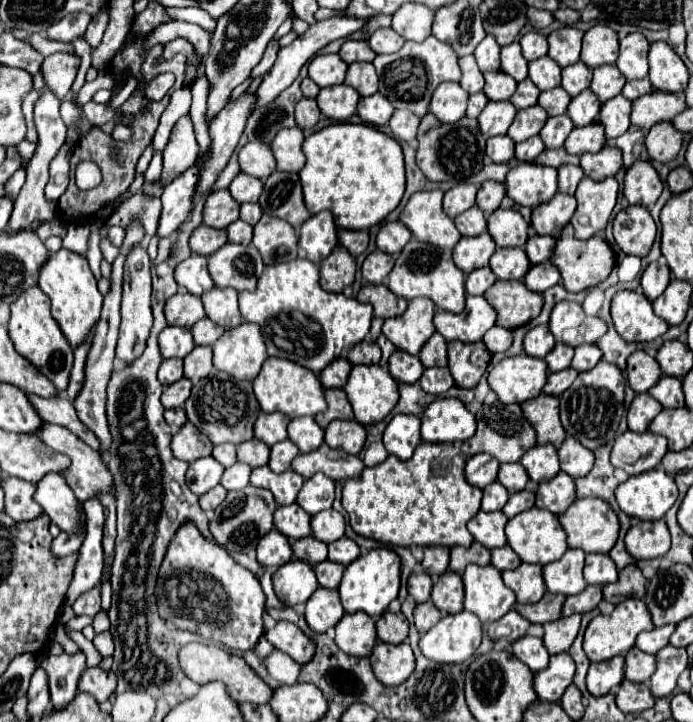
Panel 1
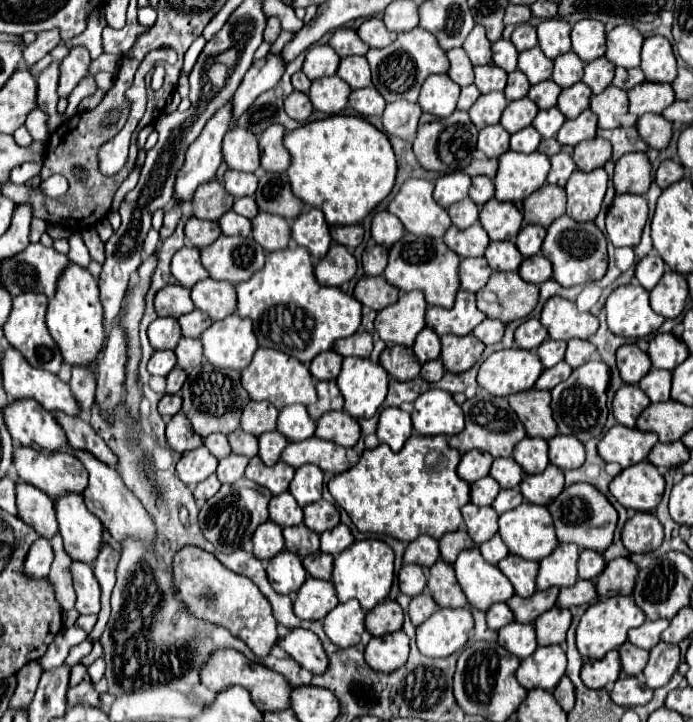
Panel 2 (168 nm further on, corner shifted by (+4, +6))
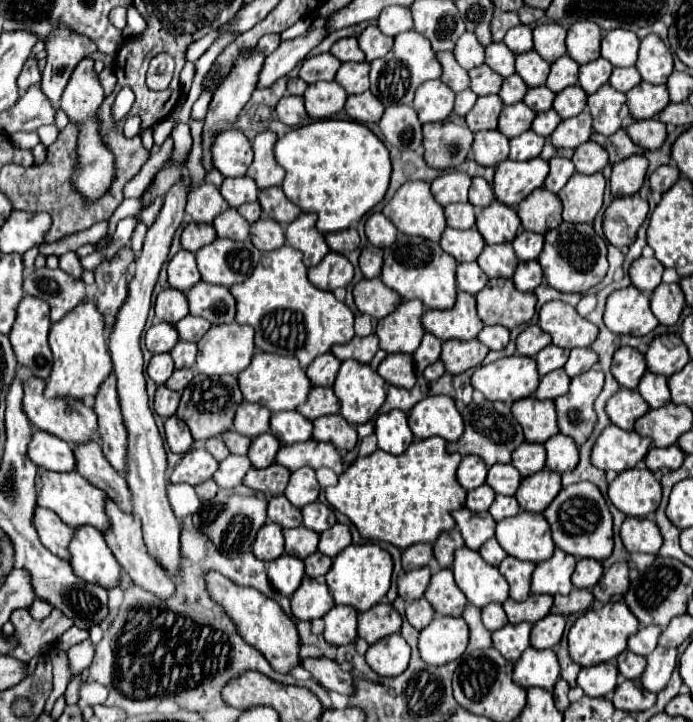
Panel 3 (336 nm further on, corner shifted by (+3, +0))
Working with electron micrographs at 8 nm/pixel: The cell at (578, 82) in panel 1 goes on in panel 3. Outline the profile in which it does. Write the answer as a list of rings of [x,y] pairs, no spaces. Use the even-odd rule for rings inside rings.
[[[568,55],[560,57],[558,61],[552,63],[550,75],[546,79],[548,89],[552,89],[554,93],[558,93],[560,89],[576,85],[578,83],[578,69],[580,69],[580,65],[572,57],[568,57]]]

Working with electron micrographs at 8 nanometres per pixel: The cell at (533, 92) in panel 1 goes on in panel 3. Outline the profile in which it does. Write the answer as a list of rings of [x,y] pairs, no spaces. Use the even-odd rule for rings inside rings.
[[[514,73],[514,75],[510,75],[510,77],[504,79],[498,97],[502,99],[504,105],[512,105],[512,103],[522,101],[524,95],[526,95],[526,91],[528,91],[528,85],[522,81],[522,77],[518,77],[518,75]]]

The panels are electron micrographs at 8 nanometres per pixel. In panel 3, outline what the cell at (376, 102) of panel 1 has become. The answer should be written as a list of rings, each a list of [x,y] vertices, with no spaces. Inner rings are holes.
[[[364,91],[360,95],[348,95],[344,109],[350,119],[358,123],[376,123],[384,113],[384,105],[370,91]]]

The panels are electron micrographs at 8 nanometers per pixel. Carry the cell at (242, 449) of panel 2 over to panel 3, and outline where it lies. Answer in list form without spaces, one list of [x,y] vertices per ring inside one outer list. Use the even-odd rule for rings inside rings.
[[[228,429],[222,433],[222,441],[226,443],[226,447],[230,449],[230,453],[236,453],[236,455],[246,455],[248,453],[248,445],[250,445],[250,439],[236,433],[234,429]]]

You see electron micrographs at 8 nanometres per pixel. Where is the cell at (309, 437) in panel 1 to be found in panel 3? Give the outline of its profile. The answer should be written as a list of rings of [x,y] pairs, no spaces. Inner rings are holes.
[[[280,411],[272,413],[270,431],[280,443],[292,445],[312,437],[312,423],[306,417],[302,417],[298,411]]]

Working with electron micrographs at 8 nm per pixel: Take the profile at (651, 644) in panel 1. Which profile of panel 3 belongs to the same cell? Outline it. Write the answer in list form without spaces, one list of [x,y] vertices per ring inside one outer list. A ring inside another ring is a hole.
[[[654,625],[640,627],[638,633],[634,633],[634,635],[628,637],[628,649],[632,653],[636,653],[636,655],[646,657],[656,647],[660,633],[662,633],[662,629],[660,627],[654,627]]]

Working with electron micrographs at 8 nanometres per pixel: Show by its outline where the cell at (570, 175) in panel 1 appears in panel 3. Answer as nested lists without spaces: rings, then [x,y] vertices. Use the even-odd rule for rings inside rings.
[[[554,157],[550,159],[550,173],[544,181],[544,187],[552,193],[558,193],[572,175],[574,175],[574,163],[566,157]]]

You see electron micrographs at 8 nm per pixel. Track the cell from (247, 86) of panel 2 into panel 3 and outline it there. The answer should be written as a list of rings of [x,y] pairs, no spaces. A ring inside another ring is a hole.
[[[320,27],[320,29],[308,29],[304,35],[290,39],[290,41],[282,41],[280,47],[270,53],[266,57],[266,63],[262,67],[260,79],[258,79],[258,89],[266,89],[270,87],[278,77],[288,75],[296,63],[300,63],[302,59],[306,59],[306,55],[322,43],[322,39],[328,35],[326,31],[328,27]]]

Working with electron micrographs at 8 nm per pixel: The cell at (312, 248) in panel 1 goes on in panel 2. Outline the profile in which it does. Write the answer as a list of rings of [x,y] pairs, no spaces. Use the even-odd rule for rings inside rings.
[[[315,207],[303,211],[293,221],[291,237],[297,245],[309,249],[313,263],[317,263],[319,259],[323,259],[325,253],[329,251],[329,245],[331,245],[329,225],[325,221],[323,211],[315,209]]]

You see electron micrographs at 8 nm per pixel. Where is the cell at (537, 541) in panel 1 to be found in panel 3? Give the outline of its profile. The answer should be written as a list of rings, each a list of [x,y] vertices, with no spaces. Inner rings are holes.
[[[518,513],[510,519],[504,519],[496,525],[496,539],[500,547],[524,561],[546,561],[554,553],[554,541],[550,527],[538,513]]]

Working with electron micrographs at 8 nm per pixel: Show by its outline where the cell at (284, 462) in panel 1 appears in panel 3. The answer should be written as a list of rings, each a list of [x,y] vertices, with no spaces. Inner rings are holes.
[[[262,433],[252,439],[248,449],[248,459],[256,469],[264,469],[274,463],[278,449],[280,449],[280,441],[272,433]]]

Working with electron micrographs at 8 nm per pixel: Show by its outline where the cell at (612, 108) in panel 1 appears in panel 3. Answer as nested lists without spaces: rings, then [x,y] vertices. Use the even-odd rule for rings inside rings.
[[[602,85],[596,93],[588,95],[588,109],[594,119],[594,131],[610,137],[622,127],[622,120],[629,116],[626,95],[610,87]]]

